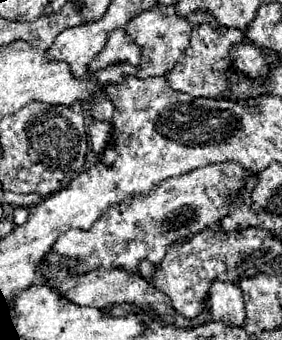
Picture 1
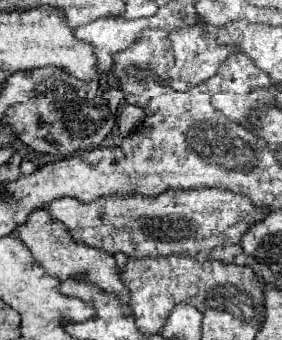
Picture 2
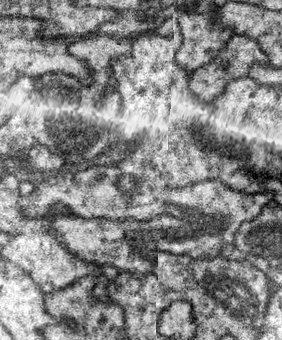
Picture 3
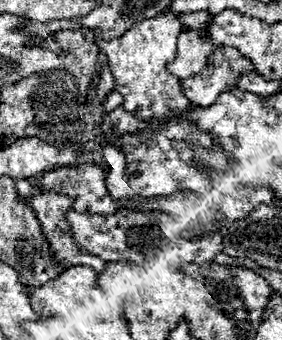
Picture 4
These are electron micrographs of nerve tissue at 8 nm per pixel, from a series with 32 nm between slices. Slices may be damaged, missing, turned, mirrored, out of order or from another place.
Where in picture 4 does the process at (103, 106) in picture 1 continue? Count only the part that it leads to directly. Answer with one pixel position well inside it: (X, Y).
(105, 85)

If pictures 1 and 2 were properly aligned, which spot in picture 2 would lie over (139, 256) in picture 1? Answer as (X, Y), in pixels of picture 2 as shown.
(121, 248)

